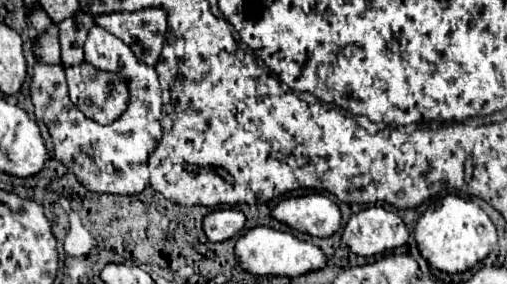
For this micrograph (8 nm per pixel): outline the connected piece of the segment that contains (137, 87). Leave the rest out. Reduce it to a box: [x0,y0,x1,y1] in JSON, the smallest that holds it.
[31,25,163,195]

